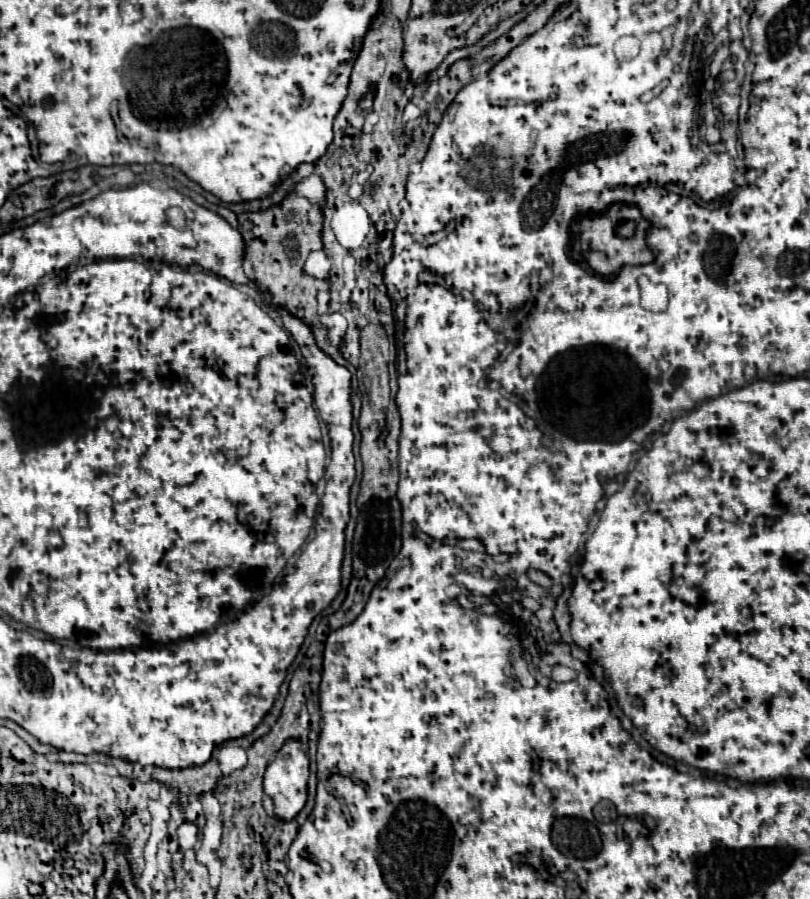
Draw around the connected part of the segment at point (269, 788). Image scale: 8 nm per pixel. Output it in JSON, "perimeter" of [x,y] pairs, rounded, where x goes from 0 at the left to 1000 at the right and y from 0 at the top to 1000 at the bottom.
{"perimeter":[[[368,823],[353,825],[353,830],[348,830],[348,834],[343,834],[338,848],[333,848],[333,852],[328,854],[328,861],[326,861],[326,881],[338,892],[338,908],[341,910],[358,914],[375,899],[378,888],[380,888],[380,879],[378,879],[380,861],[383,861],[380,841],[370,832],[370,825]]]}

